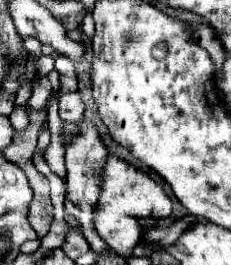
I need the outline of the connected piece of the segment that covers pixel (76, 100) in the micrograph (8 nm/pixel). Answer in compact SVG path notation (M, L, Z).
M78 92L64 94L60 98L60 118L64 122L80 122L84 116L84 102L80 100Z

